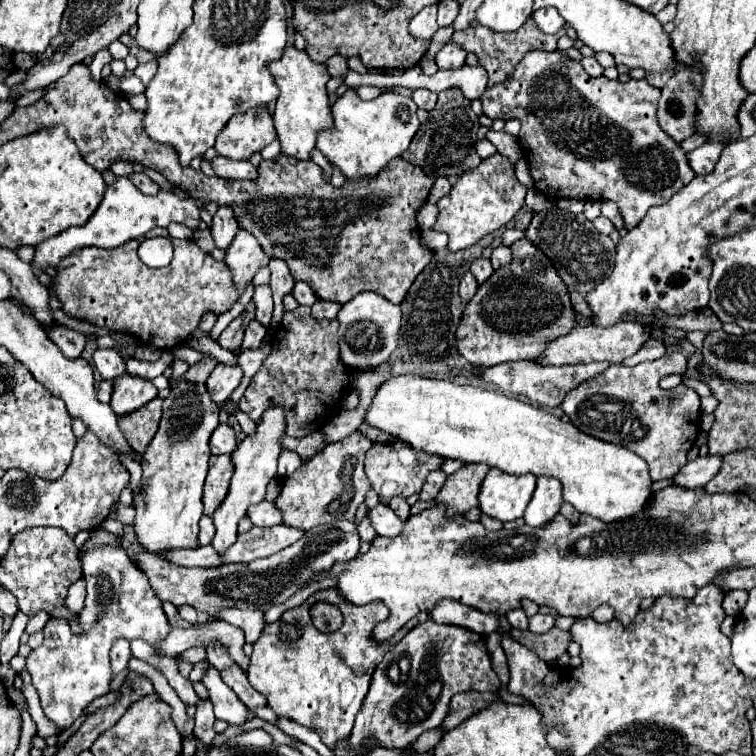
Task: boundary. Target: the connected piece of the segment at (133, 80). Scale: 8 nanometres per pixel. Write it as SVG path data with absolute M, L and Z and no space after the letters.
M131 76L131 78L125 78L121 82L121 90L123 90L123 94L133 96L133 94L141 94L145 90L145 86L143 86L143 82L137 76Z

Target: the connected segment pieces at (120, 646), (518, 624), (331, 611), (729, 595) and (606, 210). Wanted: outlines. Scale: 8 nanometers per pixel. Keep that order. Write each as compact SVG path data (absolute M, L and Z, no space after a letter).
M115 640L113 648L111 648L111 670L113 670L113 676L123 672L127 668L129 660L131 660L129 642L127 640Z
M517 608L517 610L509 610L505 616L507 616L507 620L509 620L509 624L511 624L513 628L517 628L517 630L525 630L525 612L523 612L521 608Z
M317 602L311 608L311 620L319 632L335 632L343 624L341 612L333 604L325 604L325 602Z
M729 590L725 592L725 600L723 600L723 608L729 616L739 616L741 608L747 604L747 592L743 590Z
M601 202L601 214L603 214L603 216L607 216L607 218L615 224L615 228L617 228L617 230L623 230L623 228L625 228L623 218L621 218L621 214L619 214L619 210L617 210L617 204L615 204L615 202Z

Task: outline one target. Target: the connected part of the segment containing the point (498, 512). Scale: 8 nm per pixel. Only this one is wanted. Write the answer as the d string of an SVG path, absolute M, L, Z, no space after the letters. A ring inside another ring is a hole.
M497 468L485 476L479 492L481 512L501 522L523 518L523 512L533 496L535 476L533 474L507 474Z

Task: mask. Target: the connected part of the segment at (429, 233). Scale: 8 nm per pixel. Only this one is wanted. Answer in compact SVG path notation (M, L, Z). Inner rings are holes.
M423 230L421 232L421 244L429 250L439 250L447 246L447 236L443 236L443 232L435 232L435 230Z

